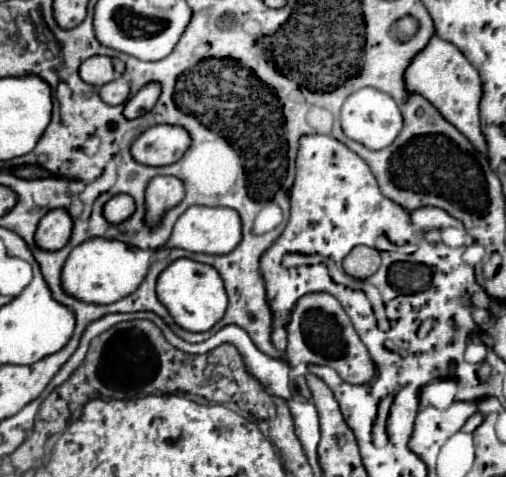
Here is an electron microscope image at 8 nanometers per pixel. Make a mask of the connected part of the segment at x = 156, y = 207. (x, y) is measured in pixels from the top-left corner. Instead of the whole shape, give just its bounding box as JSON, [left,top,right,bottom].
[146,176,184,224]

